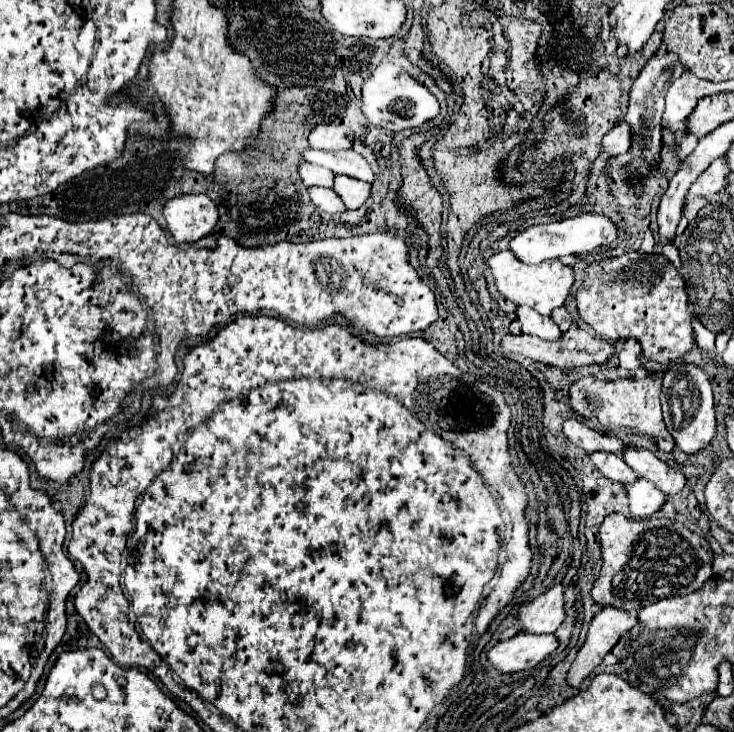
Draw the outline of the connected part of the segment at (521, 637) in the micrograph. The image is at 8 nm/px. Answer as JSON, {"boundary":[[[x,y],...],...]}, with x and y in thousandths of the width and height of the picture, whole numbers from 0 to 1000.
{"boundary":[[[704,865],[691,876],[680,876],[663,889],[663,903],[680,919],[702,919],[723,914],[759,887],[756,867]]]}

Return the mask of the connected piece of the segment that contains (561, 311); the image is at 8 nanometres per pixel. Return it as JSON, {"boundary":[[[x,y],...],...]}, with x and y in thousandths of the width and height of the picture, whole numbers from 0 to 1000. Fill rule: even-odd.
{"boundary":[[[770,419],[756,422],[756,425],[751,428],[751,436],[756,436],[756,441],[762,444],[762,449],[764,449],[764,452],[772,452],[772,449],[778,447],[778,441],[781,441],[781,436],[778,436],[778,430],[772,428],[772,422],[770,422]]]}

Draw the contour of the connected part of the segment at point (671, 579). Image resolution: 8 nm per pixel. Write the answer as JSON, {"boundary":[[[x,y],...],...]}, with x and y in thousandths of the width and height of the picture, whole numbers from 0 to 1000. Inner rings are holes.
{"boundary":[[[846,701],[824,706],[816,723],[819,747],[819,780],[808,796],[805,816],[816,827],[835,827],[841,832],[865,840],[873,829],[887,827],[903,816],[925,816],[944,810],[971,788],[969,766],[971,753],[955,731],[944,728],[933,717],[914,709],[854,709]],[[841,786],[841,807],[835,805],[835,788]]]}

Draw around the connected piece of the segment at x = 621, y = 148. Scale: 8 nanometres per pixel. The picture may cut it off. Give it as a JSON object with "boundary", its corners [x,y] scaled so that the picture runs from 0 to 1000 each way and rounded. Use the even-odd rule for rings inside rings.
{"boundary":[[[843,168],[822,187],[822,206],[830,209],[832,214],[854,209],[857,198],[860,198],[860,176],[854,173],[854,168]]]}

